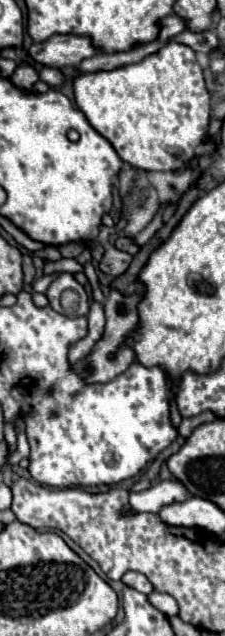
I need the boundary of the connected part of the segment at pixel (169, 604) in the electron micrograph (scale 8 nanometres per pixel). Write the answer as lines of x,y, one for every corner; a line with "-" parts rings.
153,591
153,593
149,593
147,597
149,597
149,603
151,603
153,607
157,607
161,613
165,613
167,617
177,615
177,611
179,611
179,609
177,609
177,603
175,603
175,599
173,599
171,595

